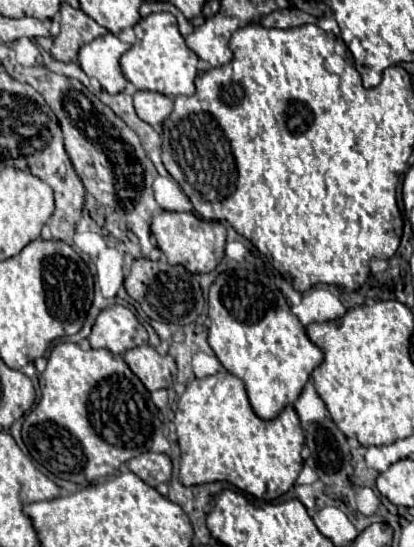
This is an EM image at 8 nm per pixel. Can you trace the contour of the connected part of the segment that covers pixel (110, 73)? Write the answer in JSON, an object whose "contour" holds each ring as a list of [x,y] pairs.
{"contour":[[[106,33],[104,37],[94,39],[92,43],[84,45],[78,53],[78,61],[82,71],[88,77],[94,77],[100,81],[100,85],[110,93],[122,93],[128,85],[122,69],[120,69],[120,57],[130,49],[130,43],[122,43],[116,35]]]}

